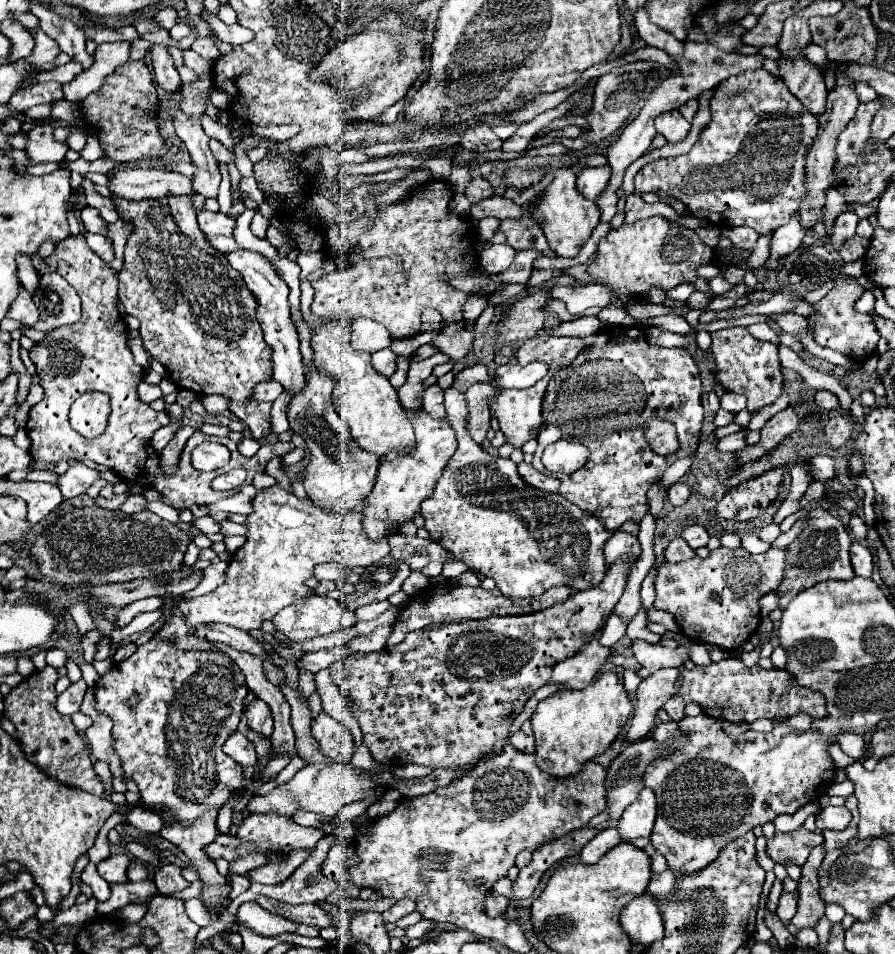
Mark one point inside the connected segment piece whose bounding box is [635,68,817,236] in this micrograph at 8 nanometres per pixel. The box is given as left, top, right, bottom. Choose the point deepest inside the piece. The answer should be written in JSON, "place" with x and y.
{"place":[758,137]}

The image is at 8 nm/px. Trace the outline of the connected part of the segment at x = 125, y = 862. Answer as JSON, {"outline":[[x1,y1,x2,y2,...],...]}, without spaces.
{"outline":[[113,854,107,860,101,860,97,864,97,872,101,878,105,878,109,884,127,882,127,868,131,866,131,858,127,854]]}

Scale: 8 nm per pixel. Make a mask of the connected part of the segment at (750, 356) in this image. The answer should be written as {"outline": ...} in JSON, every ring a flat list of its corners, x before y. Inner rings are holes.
{"outline":[[727,328,727,330,717,330,711,333,711,352,716,363,717,378,721,382,723,388,729,388,733,392,745,394,747,396,747,410,753,414,757,410,761,410,767,404,773,404,781,392,783,392,783,374,781,374,781,364,779,364,779,348,773,342,763,342,753,338,747,328,743,328,743,332,735,330,735,328]]}

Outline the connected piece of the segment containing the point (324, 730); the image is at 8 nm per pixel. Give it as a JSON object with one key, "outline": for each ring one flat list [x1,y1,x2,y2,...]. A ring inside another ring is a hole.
{"outline":[[321,710,319,716,313,720,313,736,317,736,323,754,327,754,339,764,351,762,353,756,351,732,325,710]]}

